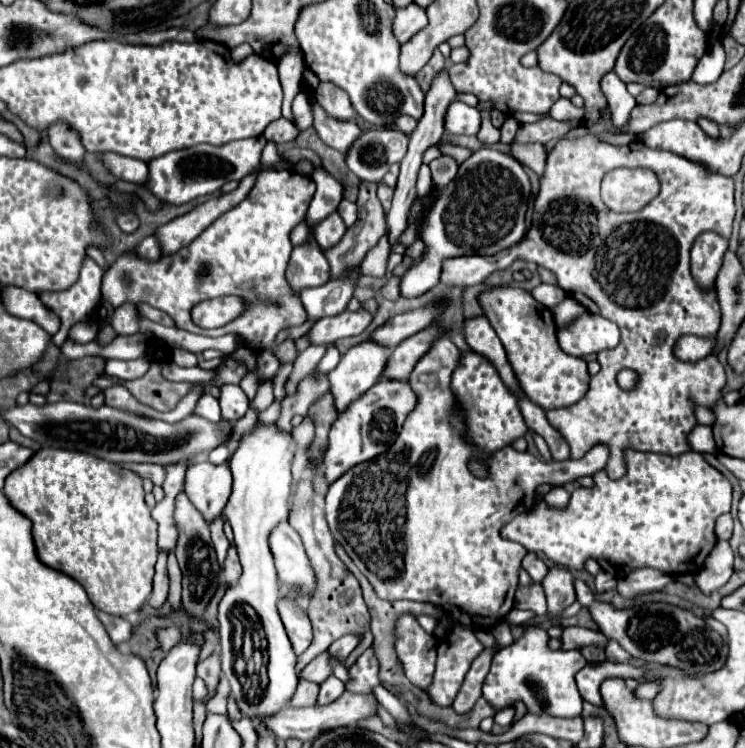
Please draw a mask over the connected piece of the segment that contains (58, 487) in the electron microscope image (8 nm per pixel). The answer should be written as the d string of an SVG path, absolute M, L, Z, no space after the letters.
M40 449L26 465L16 469L4 485L4 495L12 507L32 521L32 537L38 559L78 581L98 611L128 615L140 611L152 593L156 565L156 523L144 503L142 479L110 461L100 461L88 453L66 449Z

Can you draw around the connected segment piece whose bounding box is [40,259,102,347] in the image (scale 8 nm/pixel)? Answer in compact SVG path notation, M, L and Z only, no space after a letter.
M86 259L82 265L82 273L80 279L65 291L60 293L40 293L40 299L60 315L62 319L62 327L60 331L52 337L56 347L62 347L62 343L66 341L68 329L78 323L84 321L90 311L100 303L102 295L100 295L100 279L102 279L102 269L92 261Z

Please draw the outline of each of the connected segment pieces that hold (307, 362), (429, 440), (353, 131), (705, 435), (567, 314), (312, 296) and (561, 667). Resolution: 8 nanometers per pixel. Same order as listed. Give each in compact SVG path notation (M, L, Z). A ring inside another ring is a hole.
M310 345L298 355L293 366L292 375L290 375L290 379L288 379L288 385L286 385L288 395L294 395L298 381L301 381L317 367L325 355L326 349L328 349L326 345Z
M448 337L438 339L438 341L432 345L432 349L416 363L416 367L414 367L414 371L412 371L412 375L410 375L410 379L408 379L410 385L412 385L412 389L414 389L416 395L418 395L418 405L416 405L416 409L408 415L408 421L404 421L404 429L400 431L400 437L396 437L394 445L390 447L390 451L394 453L394 457L388 457L388 453L384 453L384 455L380 455L380 457L374 459L374 461L366 461L366 463L354 465L352 469L348 469L348 473L344 473L340 479L336 479L336 481L330 485L328 495L326 495L326 521L328 521L330 531L334 531L334 539L344 547L344 551L350 555L350 559L356 563L356 567L364 573L364 577L370 581L370 585L374 587L374 591L376 591L376 595L378 595L380 599L386 599L386 601L408 599L408 601L432 603L432 605L438 605L438 607L442 607L444 611L448 611L453 621L456 621L456 627L454 627L454 631L450 633L450 635L456 635L455 643L449 644L447 641L445 644L438 645L434 679L432 679L430 687L424 689L424 691L430 695L430 699L434 701L434 705L440 705L440 707L448 707L448 705L454 701L454 697L456 697L456 693L458 693L458 689L460 689L460 685L462 685L462 681L464 681L464 677L466 677L466 673L468 673L472 661L474 661L484 649L484 646L475 636L475 630L479 627L483 629L493 627L496 621L502 621L502 619L508 615L508 611L512 609L512 605L514 605L514 591L516 591L516 585L518 585L520 563L522 563L522 567L528 571L528 575L530 575L534 581L542 581L542 577L546 575L546 563L544 563L542 559L538 559L534 553L528 553L520 543L514 543L514 541L496 537L496 533L502 529L504 523L510 521L510 517L514 517L516 513L528 511L528 507L532 507L538 485L549 483L553 486L563 486L568 482L576 481L580 477L594 477L600 469L604 469L604 465L606 465L606 461L608 461L608 449L606 449L606 445L596 445L592 451L588 451L586 457L582 457L582 459L568 459L568 461L540 461L540 459L536 459L534 455L530 455L528 451L524 451L524 453L516 451L512 445L506 445L504 449L498 449L498 451L492 453L490 457L484 455L484 453L480 453L480 451L472 445L472 441L466 439L464 411L462 411L462 409L456 409L456 397L454 397L452 387L450 387L450 379L452 379L452 373L454 373L454 369L456 369L458 363L460 363L460 349L458 349ZM474 459L478 459L480 463L484 463L484 465L488 467L488 475L486 475L486 477L476 477L476 475L470 471L470 461L474 461ZM386 507L388 507L388 509L398 507L396 515L388 515L390 511L388 511ZM473 621L484 621L484 624L475 626Z
M312 99L312 107L314 107L314 129L318 131L320 139L328 147L340 153L348 153L348 149L352 147L352 141L360 137L362 129L354 121L332 121L332 117L328 117L314 99Z
M698 424L690 433L690 445L700 453L714 453L715 440L710 426Z
M566 297L566 299L560 301L556 307L552 307L554 323L556 323L556 317L558 317L558 329L568 327L568 323L576 321L576 317L580 317L582 313L586 313L584 305L576 303L576 299L572 299L572 297Z
M360 267L348 269L342 277L330 279L328 283L312 289L302 289L300 299L306 307L308 319L322 319L330 315L338 315L346 309L348 301L352 299L354 287L360 277Z
M528 627L522 639L518 639L512 647L500 649L492 657L492 665L490 665L490 671L488 671L486 681L484 681L484 697L496 711L500 711L504 707L512 707L520 699L520 701L524 701L528 711L536 713L536 715L548 713L548 715L554 715L554 717L578 717L582 713L582 697L576 689L574 675L584 665L586 665L586 659L582 657L580 651L550 651L546 629Z

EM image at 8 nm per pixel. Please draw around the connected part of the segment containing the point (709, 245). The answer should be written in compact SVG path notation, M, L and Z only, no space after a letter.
M702 233L692 247L690 253L690 269L692 269L692 277L696 281L696 285L704 291L710 291L714 281L716 281L716 273L722 265L722 257L728 249L728 241L716 233Z

